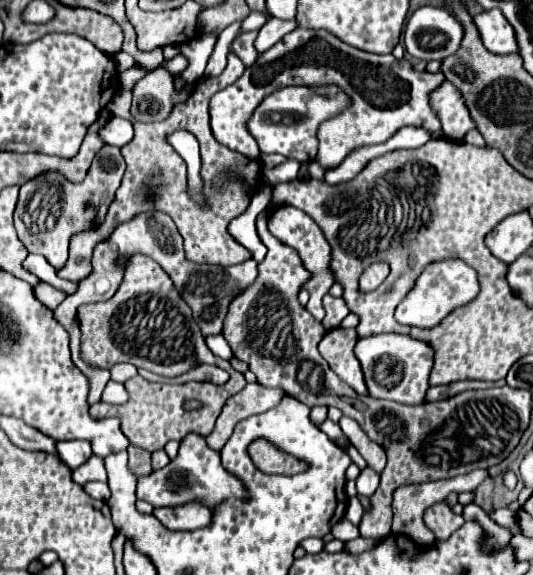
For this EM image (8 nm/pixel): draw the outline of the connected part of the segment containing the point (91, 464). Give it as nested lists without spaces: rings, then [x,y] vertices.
[[[92,455],[86,465],[78,467],[78,469],[72,473],[72,479],[74,479],[76,483],[80,483],[80,485],[84,485],[84,483],[88,483],[88,481],[106,481],[104,459]]]

